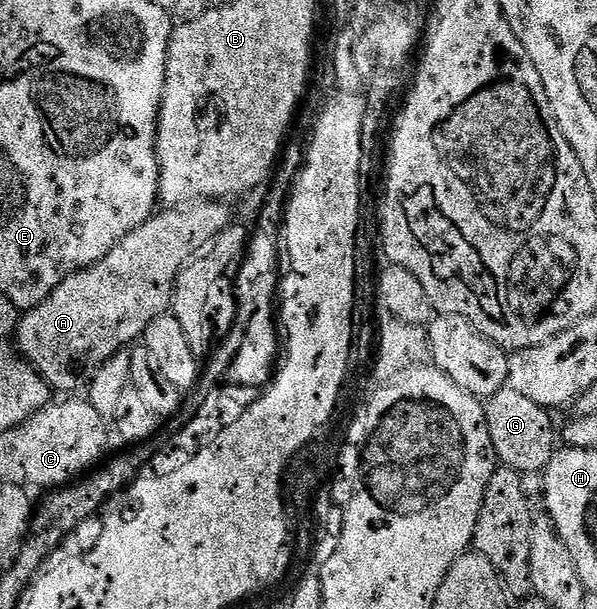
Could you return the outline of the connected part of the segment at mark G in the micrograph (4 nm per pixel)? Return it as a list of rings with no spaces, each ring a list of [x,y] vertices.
[[[508,384],[502,387],[500,392],[493,394],[485,403],[488,420],[488,428],[492,436],[492,444],[495,445],[497,461],[505,469],[517,470],[523,476],[537,475],[545,471],[550,457],[555,452],[556,426],[550,419],[551,411],[547,407],[528,400],[528,396],[520,396]]]

